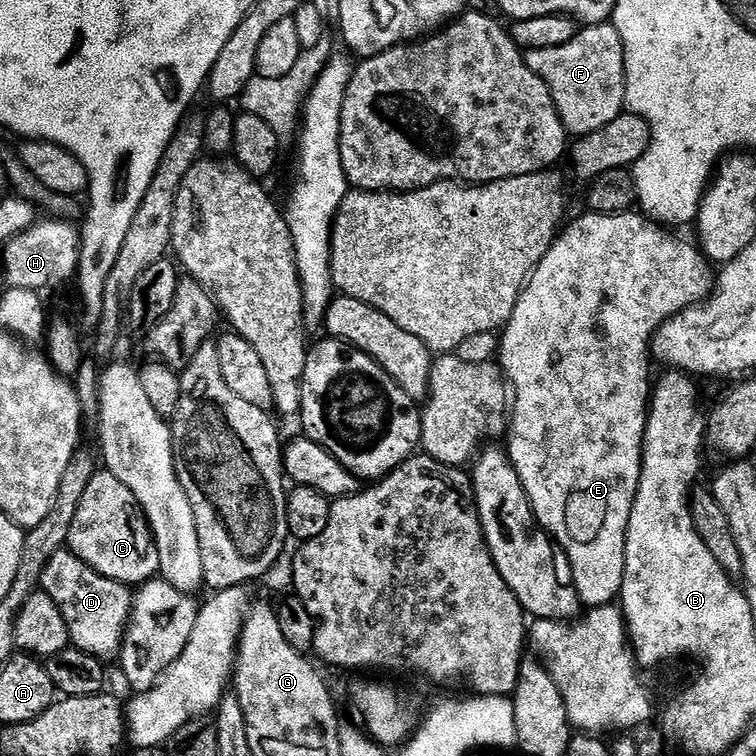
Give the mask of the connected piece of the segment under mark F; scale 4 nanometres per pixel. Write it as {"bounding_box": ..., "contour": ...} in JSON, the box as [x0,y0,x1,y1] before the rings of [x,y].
{"bounding_box":[526,24,626,138],"contour":[[[589,24],[581,29],[573,40],[557,48],[536,48],[526,56],[530,70],[548,84],[565,128],[576,138],[602,130],[626,108],[624,43],[615,24]]]}

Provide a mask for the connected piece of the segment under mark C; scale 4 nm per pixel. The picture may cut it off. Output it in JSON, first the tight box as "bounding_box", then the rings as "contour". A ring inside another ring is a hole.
{"bounding_box":[66,471,160,584],"contour":[[[93,471],[90,486],[86,486],[82,502],[78,502],[78,514],[74,514],[74,522],[67,525],[66,532],[67,551],[86,562],[88,568],[119,584],[144,584],[160,571],[156,541],[152,539],[152,529],[144,519],[138,498],[112,472]]]}

